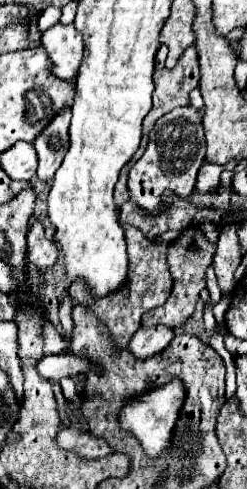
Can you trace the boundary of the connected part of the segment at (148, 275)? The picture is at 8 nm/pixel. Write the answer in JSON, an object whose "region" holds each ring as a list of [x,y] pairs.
{"region":[[[123,225],[123,229],[129,257],[129,283],[117,289],[117,293],[109,293],[109,297],[89,297],[89,289],[85,289],[85,285],[71,283],[69,287],[73,303],[91,307],[97,317],[109,327],[111,339],[117,343],[117,347],[125,347],[129,343],[133,333],[141,327],[141,315],[163,305],[173,289],[173,279],[167,269],[167,243],[151,243],[139,233],[139,229],[133,229],[131,225]]]}

